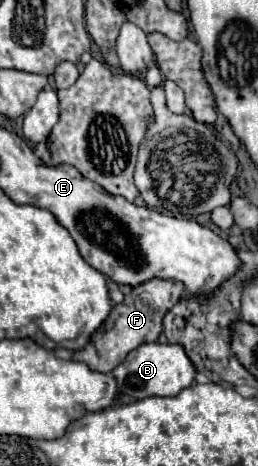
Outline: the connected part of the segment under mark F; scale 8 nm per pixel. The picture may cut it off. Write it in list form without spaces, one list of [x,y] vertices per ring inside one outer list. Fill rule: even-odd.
[[[154,278],[136,286],[118,306],[112,308],[104,326],[94,334],[94,338],[84,350],[76,352],[74,360],[88,364],[88,368],[96,372],[104,372],[104,374],[112,372],[126,358],[128,352],[132,352],[140,344],[158,340],[158,336],[162,334],[164,314],[182,298],[182,294],[184,294],[184,286],[172,280]]]

